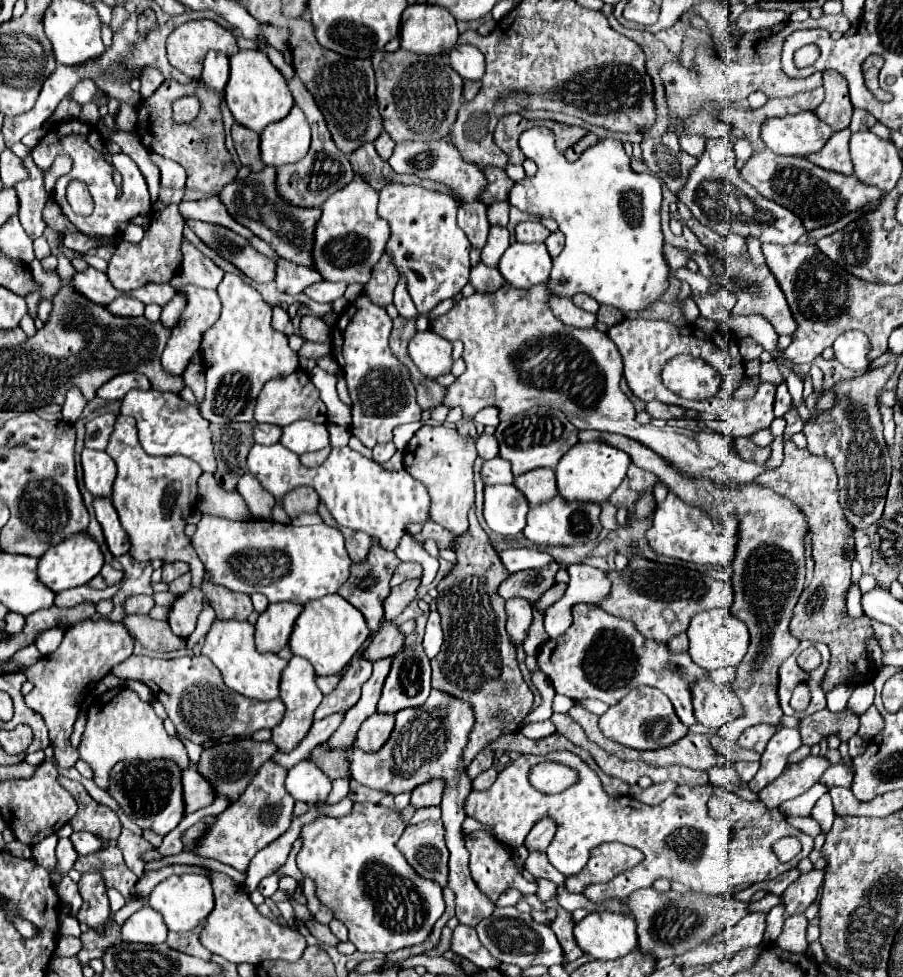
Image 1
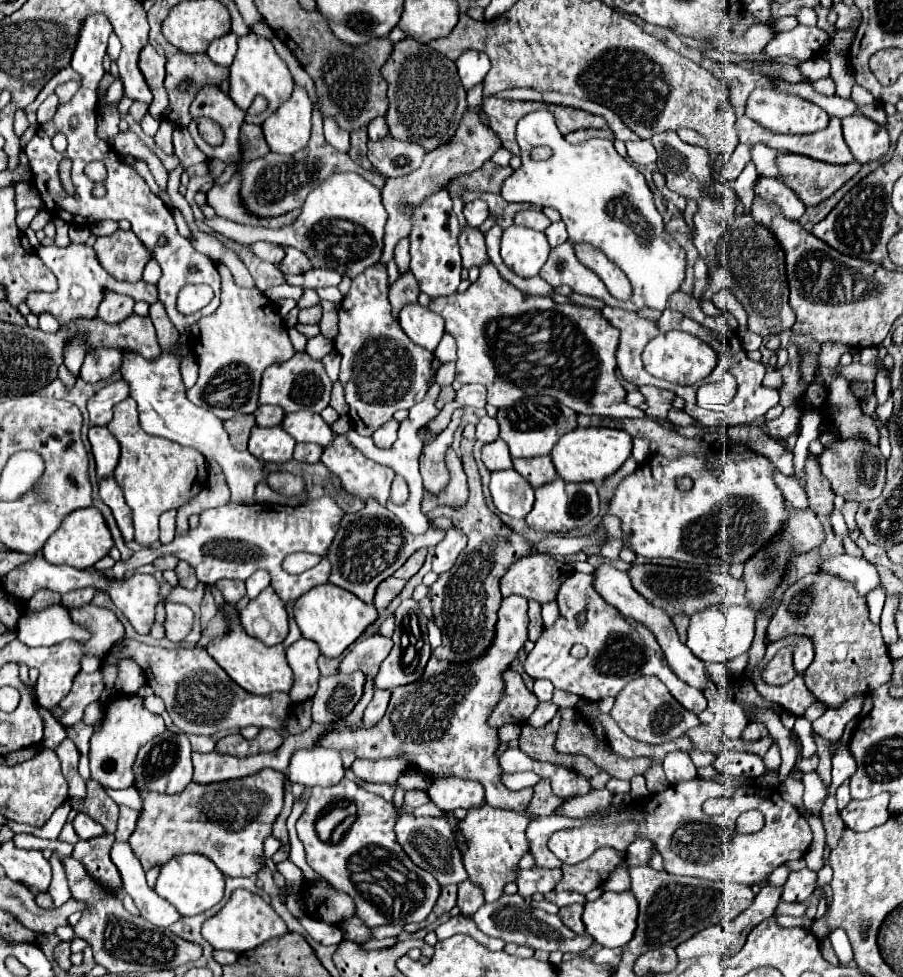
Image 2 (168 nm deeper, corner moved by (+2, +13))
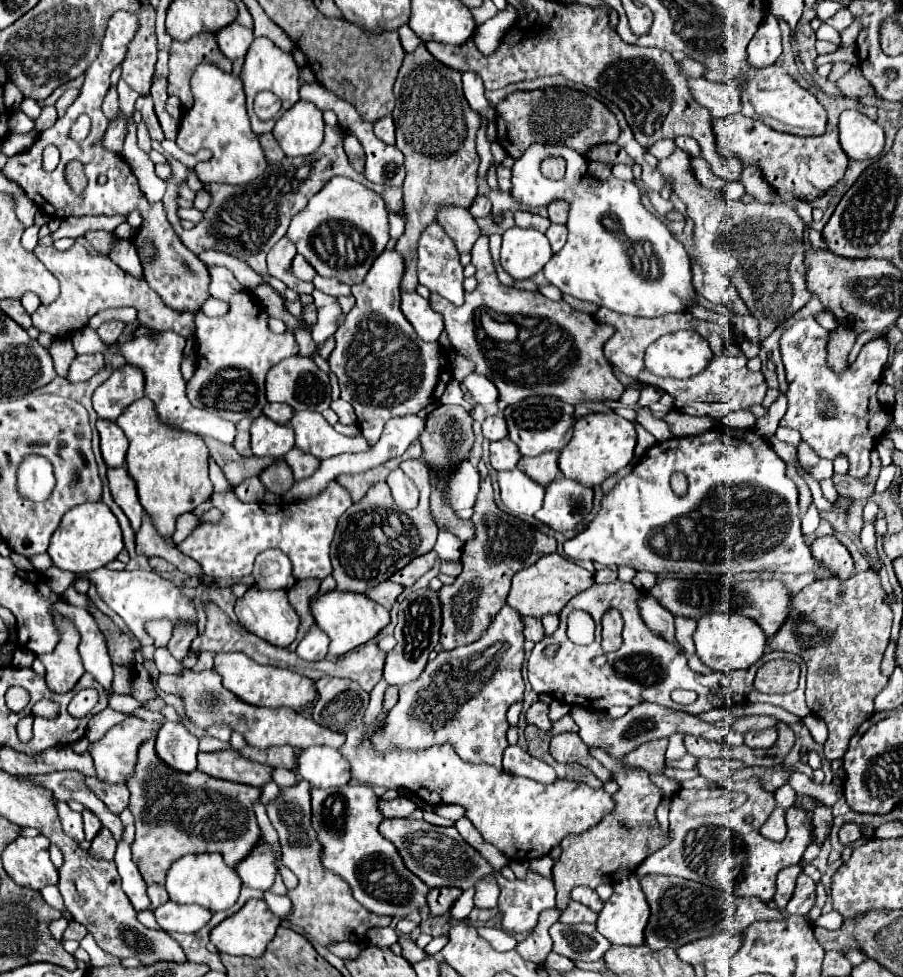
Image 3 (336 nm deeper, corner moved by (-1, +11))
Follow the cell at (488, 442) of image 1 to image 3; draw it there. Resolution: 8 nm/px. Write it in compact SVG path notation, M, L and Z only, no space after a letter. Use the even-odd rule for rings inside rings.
M492 415L482 423L482 433L488 441L496 441L496 439L504 439L508 437L508 429L506 429L506 421L500 415Z

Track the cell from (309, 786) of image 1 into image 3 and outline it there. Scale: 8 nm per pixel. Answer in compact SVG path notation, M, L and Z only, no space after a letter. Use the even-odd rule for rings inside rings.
M308 747L298 757L298 777L314 787L340 787L350 781L350 765L338 749Z

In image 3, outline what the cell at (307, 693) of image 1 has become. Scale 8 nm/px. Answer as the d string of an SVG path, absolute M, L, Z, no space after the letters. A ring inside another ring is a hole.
M312 625L310 631L306 633L306 637L298 643L296 655L304 661L320 661L326 657L328 643L330 643L328 637L316 625Z

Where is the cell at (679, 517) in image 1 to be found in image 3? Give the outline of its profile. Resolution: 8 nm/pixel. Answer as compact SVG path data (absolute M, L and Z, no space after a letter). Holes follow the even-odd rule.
M716 427L716 429L706 431L702 435L672 437L668 441L654 443L644 453L642 461L634 467L634 471L628 473L624 479L620 479L616 483L616 487L608 495L604 495L602 509L596 515L596 519L586 527L586 531L582 531L574 539L566 541L564 553L570 559L588 559L588 561L596 561L596 563L608 565L608 567L626 565L626 567L632 567L636 571L650 571L650 573L666 573L666 571L676 571L678 573L678 571L682 571L682 573L736 575L736 573L742 573L742 571L780 571L780 573L814 573L816 577L828 577L830 575L828 569L820 561L814 559L812 551L808 551L808 545L802 539L800 517L798 517L798 489L786 477L786 463L774 453L774 449L768 445L768 441L758 437L752 429L730 429L730 427ZM674 471L682 471L690 481L690 491L688 491L686 497L678 497L670 489L670 475Z

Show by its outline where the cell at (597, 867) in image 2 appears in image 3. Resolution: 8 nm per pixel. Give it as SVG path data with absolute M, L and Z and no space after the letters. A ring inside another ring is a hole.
M590 747L590 755L598 759L606 769L614 773L616 783L620 785L620 791L614 795L616 809L614 815L608 815L588 831L580 835L568 835L562 839L562 857L554 863L554 887L556 887L556 907L566 909L570 903L570 891L578 885L584 887L598 887L600 883L618 883L632 873L636 873L638 865L664 847L668 843L668 837L662 837L662 831L656 821L656 807L660 803L662 791L654 787L650 777L644 769L628 767L626 763L618 761L610 753L606 753L602 747Z

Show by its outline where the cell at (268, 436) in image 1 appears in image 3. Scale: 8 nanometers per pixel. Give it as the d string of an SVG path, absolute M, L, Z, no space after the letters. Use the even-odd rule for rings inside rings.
M268 403L262 411L268 419L272 419L274 423L280 423L280 425L286 425L292 415L294 415L294 409L290 405L284 405L284 403Z

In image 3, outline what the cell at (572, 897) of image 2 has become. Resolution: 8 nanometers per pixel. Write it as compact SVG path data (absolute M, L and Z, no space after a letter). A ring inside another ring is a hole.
M576 887L576 889L572 889L572 893L570 893L570 897L574 899L574 901L578 901L578 903L584 903L586 907L590 907L592 911L600 911L602 909L602 901L600 901L600 897L596 895L596 891L594 889L590 889L590 887Z

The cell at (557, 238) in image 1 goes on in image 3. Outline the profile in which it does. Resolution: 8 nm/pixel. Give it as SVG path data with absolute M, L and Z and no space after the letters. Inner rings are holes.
M550 225L550 229L546 231L546 237L550 239L550 245L552 245L552 251L560 251L564 245L566 245L566 239L568 239L568 229L564 225Z

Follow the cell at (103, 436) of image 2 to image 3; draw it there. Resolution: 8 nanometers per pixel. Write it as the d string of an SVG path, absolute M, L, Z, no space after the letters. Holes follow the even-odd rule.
M98 419L96 427L100 433L100 449L102 449L102 457L104 457L106 467L108 469L122 467L126 451L128 451L126 435L120 431L120 427L114 421Z

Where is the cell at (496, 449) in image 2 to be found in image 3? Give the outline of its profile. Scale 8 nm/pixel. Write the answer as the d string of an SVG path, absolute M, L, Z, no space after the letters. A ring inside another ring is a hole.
M508 437L490 443L490 463L496 471L514 469L518 461L520 461L520 451L518 447L514 447L514 443L510 443Z

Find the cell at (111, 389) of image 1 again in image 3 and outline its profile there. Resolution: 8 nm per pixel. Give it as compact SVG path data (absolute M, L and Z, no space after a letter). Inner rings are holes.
M94 353L94 355L78 355L78 357L74 359L74 363L70 365L68 379L70 379L72 383L88 381L88 379L94 377L102 367L104 367L104 355L102 355L102 353Z

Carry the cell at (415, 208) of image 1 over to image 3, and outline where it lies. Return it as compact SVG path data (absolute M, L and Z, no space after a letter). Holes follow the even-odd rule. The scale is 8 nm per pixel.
M432 221L418 241L418 279L424 287L428 287L432 293L438 293L446 297L454 305L464 303L464 267L460 265L460 253L454 245L454 241L446 235L442 225L438 221Z

